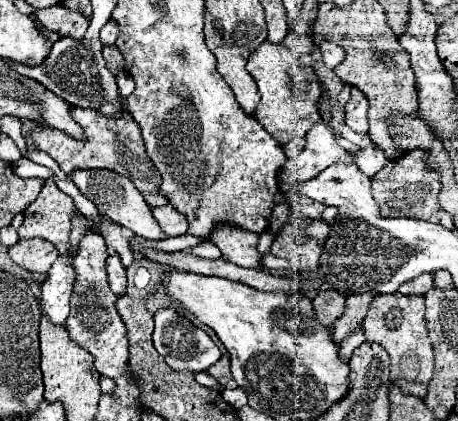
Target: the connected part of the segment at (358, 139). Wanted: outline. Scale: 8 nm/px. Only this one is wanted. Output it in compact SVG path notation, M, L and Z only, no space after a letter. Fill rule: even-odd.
M343 124L339 128L339 132L341 132L341 137L348 140L349 142L359 146L360 148L372 146L373 142L370 139L367 133L357 133L351 130L346 124Z

